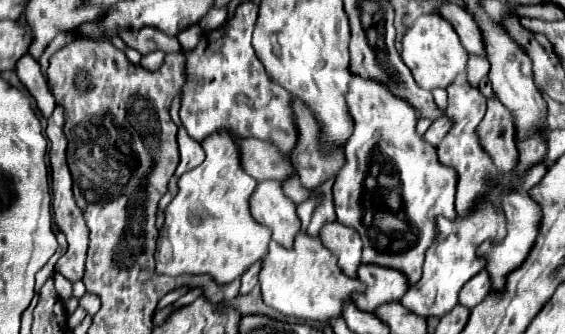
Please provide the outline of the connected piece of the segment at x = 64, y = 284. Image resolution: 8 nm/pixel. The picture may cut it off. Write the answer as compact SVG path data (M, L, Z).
M54 272L54 284L56 284L56 290L58 290L58 294L60 294L60 298L64 300L64 302L68 302L70 298L74 298L74 294L72 294L72 282L68 280L68 278L64 278L60 272Z

